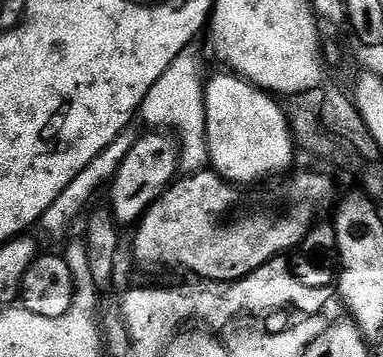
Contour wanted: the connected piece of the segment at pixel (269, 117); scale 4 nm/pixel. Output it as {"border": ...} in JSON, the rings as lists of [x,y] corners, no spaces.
{"border":[[[221,72],[214,78],[211,76],[206,83],[206,138],[213,172],[226,181],[234,182],[235,185],[247,186],[289,170],[296,142],[292,136],[288,113],[286,117],[285,111],[274,102],[277,100],[265,89],[259,89],[258,86],[250,84],[246,78],[239,77],[233,72]]]}

